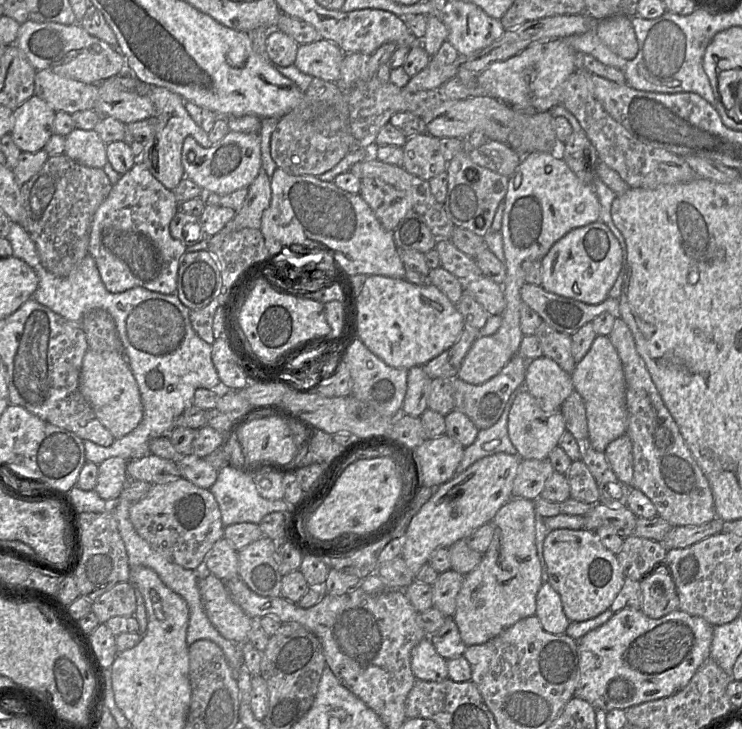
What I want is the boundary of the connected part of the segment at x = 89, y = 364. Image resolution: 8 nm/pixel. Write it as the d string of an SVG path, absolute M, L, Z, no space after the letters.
M88 349L82 361L79 391L92 407L98 420L115 439L132 432L142 420L143 407L138 385L122 353Z

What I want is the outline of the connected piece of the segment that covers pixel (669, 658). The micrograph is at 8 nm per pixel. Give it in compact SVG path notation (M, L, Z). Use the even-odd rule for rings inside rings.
M624 608L602 626L578 640L579 670L574 697L604 711L626 710L645 702L666 698L683 689L698 668L711 658L713 625L699 616L677 609L661 618L652 619L640 609Z

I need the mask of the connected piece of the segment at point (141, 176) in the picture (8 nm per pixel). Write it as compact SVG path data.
M137 161L128 172L121 175L119 181L113 185L108 197L99 206L93 216L88 245L88 254L94 258L101 280L109 292L121 293L133 287L140 286L162 294L176 293L179 263L187 250L187 247L180 240L175 239L170 233L170 222L178 210L180 210L180 204L177 202L173 191L166 188L157 180L143 163Z

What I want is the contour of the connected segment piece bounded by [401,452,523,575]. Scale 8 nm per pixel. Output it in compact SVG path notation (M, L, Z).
M505 452L483 457L461 474L454 475L452 479L435 489L431 498L412 518L403 537L401 556L413 575L416 575L421 567L428 563L431 554L437 548L449 548L455 542L470 536L482 525L492 522L498 510L513 497L513 481L517 475L518 466L522 459L523 458L518 453L511 455Z

